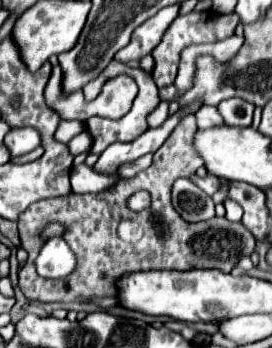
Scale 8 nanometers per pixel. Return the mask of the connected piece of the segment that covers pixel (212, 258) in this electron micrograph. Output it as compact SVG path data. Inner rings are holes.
M187 115L175 129L173 133L167 137L167 141L163 143L163 147L157 149L153 163L149 169L139 171L139 175L135 175L133 179L119 179L113 187L101 191L101 193L89 193L89 195L77 195L71 193L67 197L53 197L53 199L43 199L37 201L33 205L27 207L25 215L19 217L19 235L21 235L21 243L23 249L29 253L29 261L25 271L19 273L19 289L23 291L23 295L29 301L41 301L41 303L79 303L79 305L89 305L93 299L101 299L101 297L117 297L119 289L117 289L117 281L123 275L129 273L137 273L137 271L163 271L163 269L219 269L229 273L235 263L243 257L253 253L255 249L255 237L241 225L241 223L231 223L225 217L213 217L209 221L201 221L201 223L187 223L183 221L177 211L171 205L171 185L175 179L179 177L189 177L193 175L201 165L203 159L201 155L197 155L197 151L193 151L193 135L197 133L197 119L195 115ZM137 191L149 191L151 193L151 209L143 211L143 213L133 213L127 209L127 199L131 193ZM127 219L133 221L141 227L141 231L133 231L133 235L129 239L121 239L117 227L119 223ZM51 221L59 221L67 227L67 233L63 235L63 239L69 243L69 247L73 249L73 253L77 255L77 269L65 277L65 279L43 279L35 273L33 269L33 261L37 257L37 253L41 251L45 239L39 237L41 229L51 223Z

